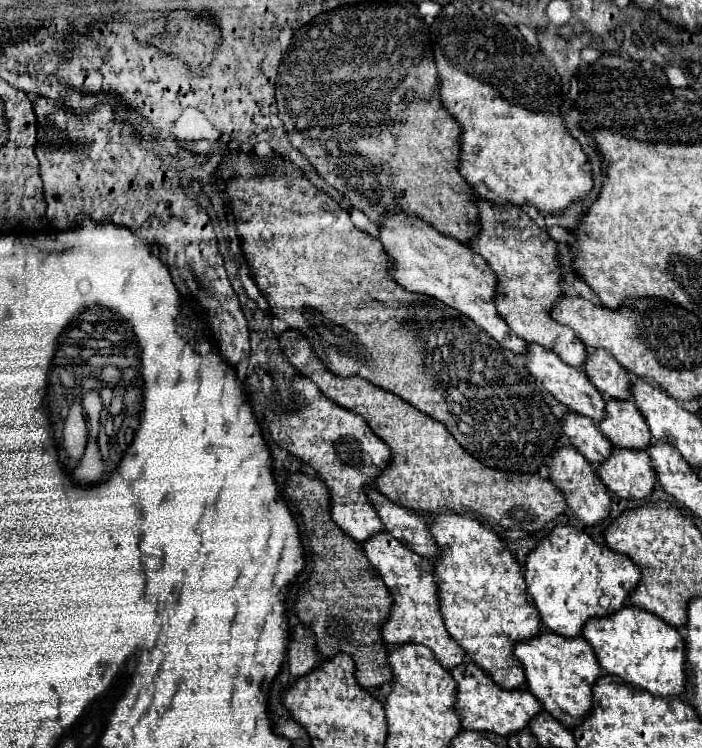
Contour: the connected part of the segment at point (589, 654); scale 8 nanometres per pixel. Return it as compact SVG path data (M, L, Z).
M546 630L530 640L518 642L514 646L514 656L524 668L528 690L542 702L542 706L566 728L578 726L592 708L592 686L596 678L602 676L592 646L582 636L566 638Z

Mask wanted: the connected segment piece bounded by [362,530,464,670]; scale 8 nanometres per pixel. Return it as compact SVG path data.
M380 530L378 534L370 536L368 542L362 542L362 550L364 550L366 558L370 560L370 564L380 572L388 592L394 598L388 620L380 628L382 640L390 642L390 644L406 644L406 642L424 644L426 648L430 648L434 652L434 656L442 664L442 668L452 670L454 666L458 666L464 658L464 652L460 650L460 646L450 638L450 634L444 628L444 622L440 616L440 606L438 606L438 596L436 596L436 584L432 578L432 570L434 570L432 562L428 558L414 554L400 542L396 542L396 538L386 530Z

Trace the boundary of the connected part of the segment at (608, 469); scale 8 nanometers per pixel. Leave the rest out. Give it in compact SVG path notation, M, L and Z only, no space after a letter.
M612 448L610 458L596 466L602 484L626 500L644 500L654 488L654 468L646 450Z

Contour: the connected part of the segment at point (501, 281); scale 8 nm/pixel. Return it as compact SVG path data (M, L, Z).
M474 198L474 206L478 208L480 232L470 238L468 248L488 260L488 266L498 278L494 296L498 314L526 342L536 342L556 352L570 366L582 366L586 346L570 328L558 324L550 316L550 308L556 298L562 296L558 286L560 268L556 262L556 242L548 236L546 228L528 218L520 206L510 202L506 202L506 206L498 206L486 198Z

